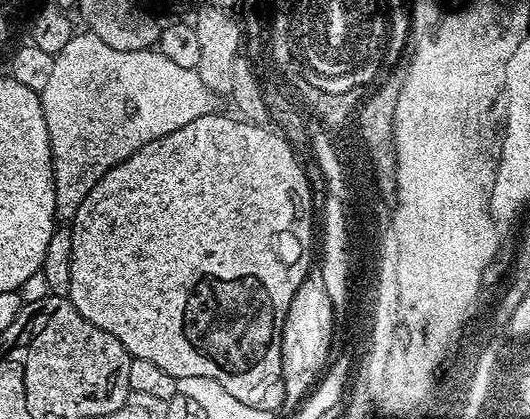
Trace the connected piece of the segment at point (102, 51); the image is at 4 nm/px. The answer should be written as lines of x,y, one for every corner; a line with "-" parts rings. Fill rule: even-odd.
80,31
70,39
70,43
66,43
66,47
62,47
60,53
55,54
55,59
51,78
39,94
52,148
56,215
64,223
71,222
82,199
90,195
94,183
98,183
108,169
125,161
146,143
168,135
170,131
178,131
178,127
218,109
217,94
208,90
195,69
178,67
174,59
166,59
166,55
159,51
115,49
102,43
102,39
93,33

